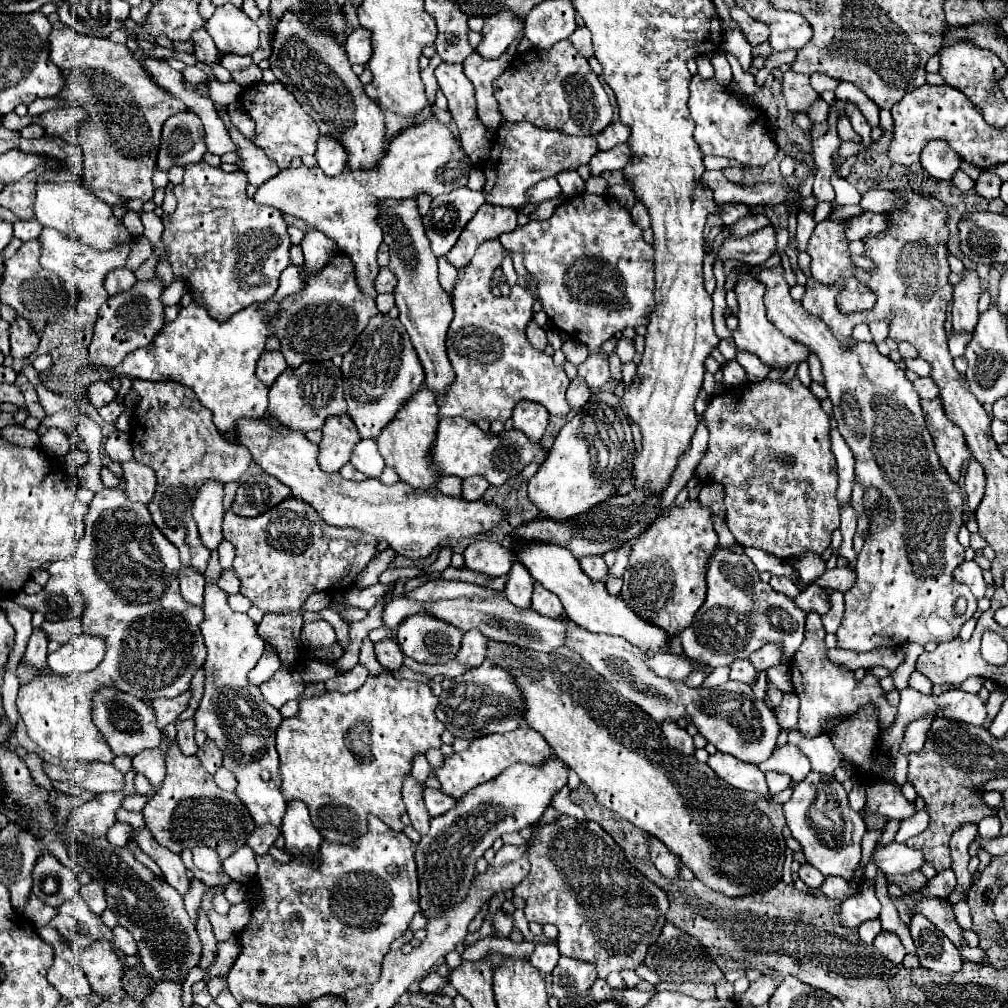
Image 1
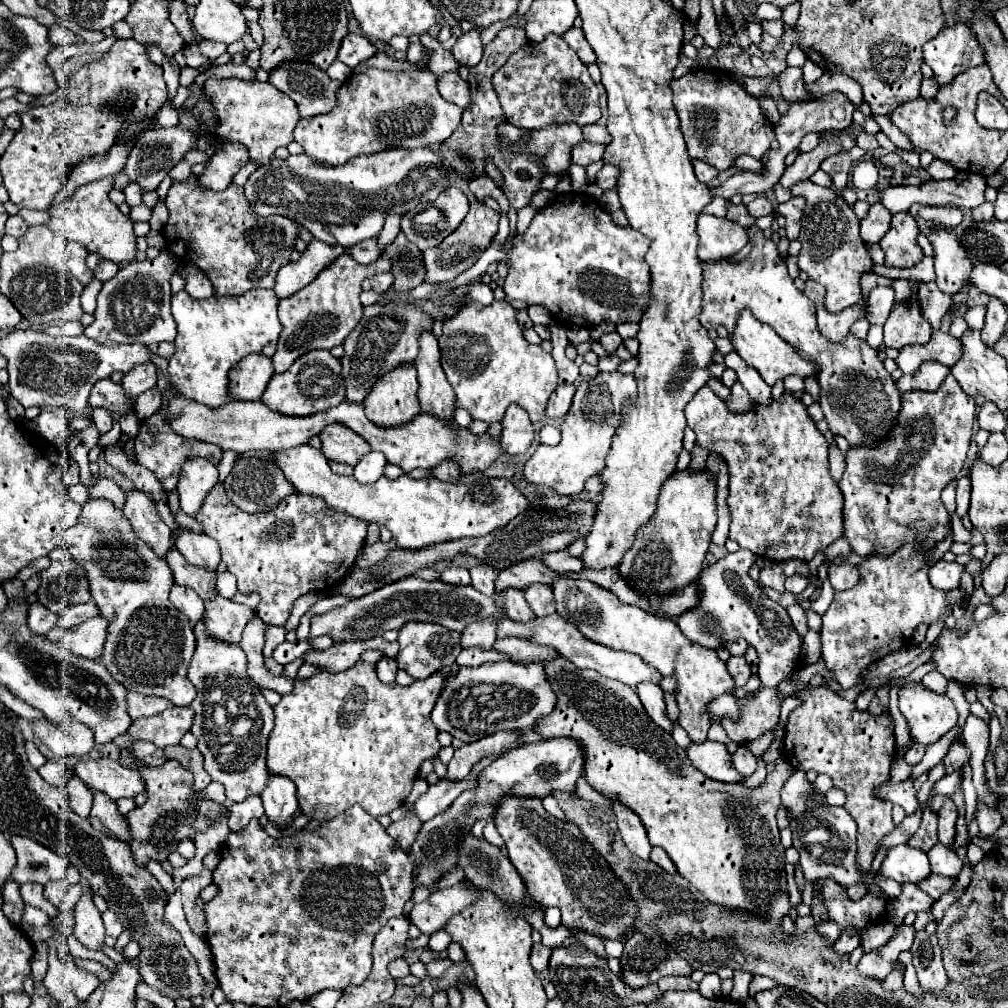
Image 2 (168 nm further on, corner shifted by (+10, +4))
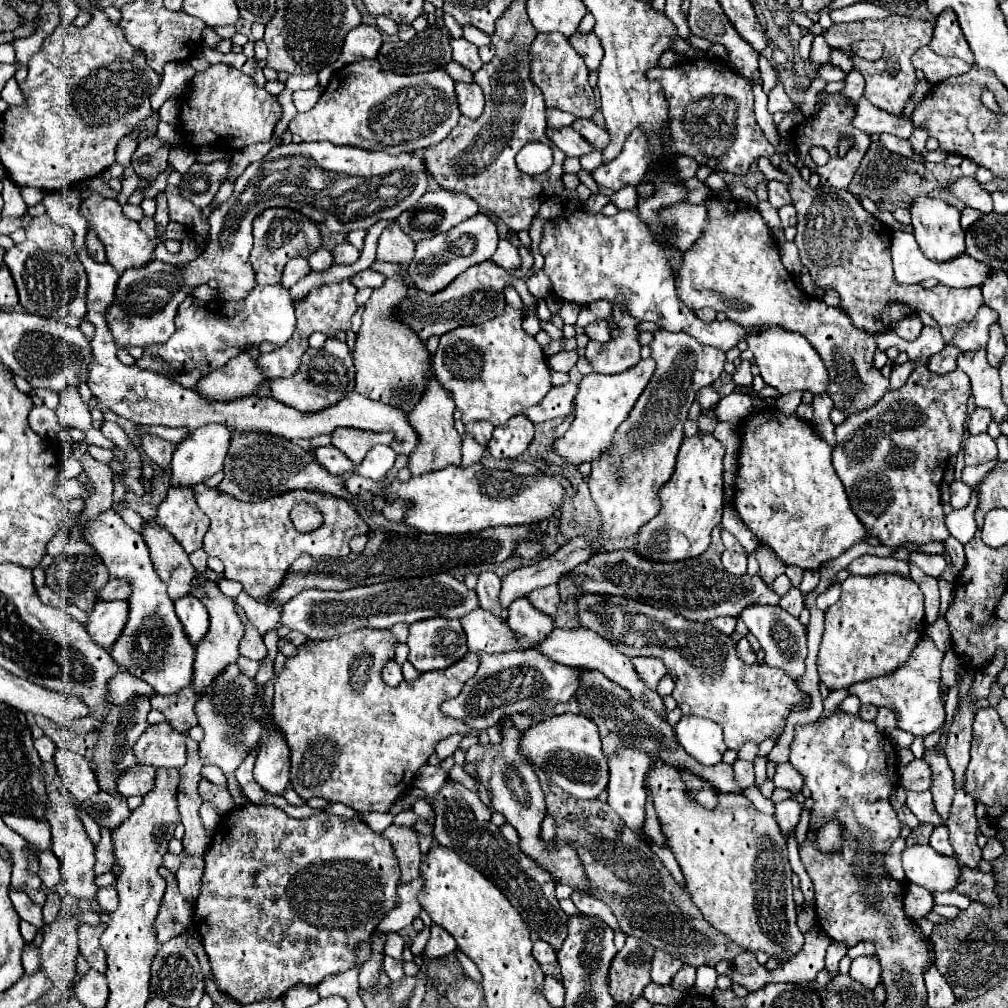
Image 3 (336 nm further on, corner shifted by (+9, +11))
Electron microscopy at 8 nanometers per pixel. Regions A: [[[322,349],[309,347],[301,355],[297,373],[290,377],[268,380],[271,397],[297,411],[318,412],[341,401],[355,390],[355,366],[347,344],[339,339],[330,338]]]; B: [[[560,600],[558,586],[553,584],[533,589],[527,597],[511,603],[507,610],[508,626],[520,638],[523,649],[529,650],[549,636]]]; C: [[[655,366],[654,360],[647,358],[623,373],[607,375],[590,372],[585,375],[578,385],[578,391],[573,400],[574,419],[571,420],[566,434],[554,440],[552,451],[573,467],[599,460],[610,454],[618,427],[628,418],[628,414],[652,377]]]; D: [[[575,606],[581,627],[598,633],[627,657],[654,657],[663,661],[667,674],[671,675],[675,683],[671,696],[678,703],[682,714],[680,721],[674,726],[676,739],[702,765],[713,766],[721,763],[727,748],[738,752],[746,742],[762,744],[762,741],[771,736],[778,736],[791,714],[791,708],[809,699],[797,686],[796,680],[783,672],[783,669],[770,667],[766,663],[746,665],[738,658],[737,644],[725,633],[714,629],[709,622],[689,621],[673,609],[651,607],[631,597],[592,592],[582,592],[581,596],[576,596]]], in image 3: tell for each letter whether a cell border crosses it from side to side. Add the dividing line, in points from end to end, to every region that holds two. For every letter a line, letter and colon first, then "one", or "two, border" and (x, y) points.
A: one
B: two, border (527, 597), (536, 608), (552, 618)
C: one
D: two, border (682, 716), (692, 715), (714, 720), (721, 727), (723, 743), (726, 748)

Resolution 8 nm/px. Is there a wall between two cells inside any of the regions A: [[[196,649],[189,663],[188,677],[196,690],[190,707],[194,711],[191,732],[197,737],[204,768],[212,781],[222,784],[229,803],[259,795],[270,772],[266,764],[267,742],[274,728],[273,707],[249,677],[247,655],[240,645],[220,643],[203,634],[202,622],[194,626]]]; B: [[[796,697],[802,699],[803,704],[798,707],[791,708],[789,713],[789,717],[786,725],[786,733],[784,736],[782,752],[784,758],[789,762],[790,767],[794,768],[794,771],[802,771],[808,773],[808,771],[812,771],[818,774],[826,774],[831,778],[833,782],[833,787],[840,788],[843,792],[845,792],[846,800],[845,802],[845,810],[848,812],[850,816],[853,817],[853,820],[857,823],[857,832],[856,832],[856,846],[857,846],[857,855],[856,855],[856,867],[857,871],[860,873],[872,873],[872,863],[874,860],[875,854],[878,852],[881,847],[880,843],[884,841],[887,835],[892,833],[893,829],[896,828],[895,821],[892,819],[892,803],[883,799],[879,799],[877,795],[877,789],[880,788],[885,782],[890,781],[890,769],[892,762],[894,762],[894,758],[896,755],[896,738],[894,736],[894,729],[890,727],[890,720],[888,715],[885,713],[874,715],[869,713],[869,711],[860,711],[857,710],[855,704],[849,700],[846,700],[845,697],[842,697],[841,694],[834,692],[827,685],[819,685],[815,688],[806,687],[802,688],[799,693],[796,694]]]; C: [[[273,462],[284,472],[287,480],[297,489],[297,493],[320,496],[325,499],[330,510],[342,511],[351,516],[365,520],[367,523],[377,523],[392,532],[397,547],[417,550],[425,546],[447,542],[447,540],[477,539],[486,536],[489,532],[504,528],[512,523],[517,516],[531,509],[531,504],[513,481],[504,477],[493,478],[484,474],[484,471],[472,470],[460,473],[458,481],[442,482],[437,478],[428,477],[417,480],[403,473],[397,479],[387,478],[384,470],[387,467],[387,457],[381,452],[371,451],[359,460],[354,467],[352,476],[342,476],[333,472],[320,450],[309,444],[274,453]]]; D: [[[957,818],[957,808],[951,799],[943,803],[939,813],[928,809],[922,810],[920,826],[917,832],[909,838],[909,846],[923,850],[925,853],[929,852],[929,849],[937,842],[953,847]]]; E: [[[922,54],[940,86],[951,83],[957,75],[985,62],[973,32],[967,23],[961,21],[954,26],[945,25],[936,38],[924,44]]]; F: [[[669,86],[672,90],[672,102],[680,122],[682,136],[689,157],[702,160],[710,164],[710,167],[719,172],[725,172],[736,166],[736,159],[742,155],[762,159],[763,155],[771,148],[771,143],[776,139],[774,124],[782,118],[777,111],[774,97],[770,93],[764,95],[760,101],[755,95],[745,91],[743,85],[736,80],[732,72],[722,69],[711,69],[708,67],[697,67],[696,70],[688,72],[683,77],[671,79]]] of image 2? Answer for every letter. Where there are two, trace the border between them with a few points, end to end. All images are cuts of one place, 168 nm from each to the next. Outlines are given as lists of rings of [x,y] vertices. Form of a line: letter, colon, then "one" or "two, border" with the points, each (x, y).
A: one
B: one
C: two, border (352, 474), (362, 484), (373, 483), (383, 474)
D: two, border (937, 813), (936, 834), (938, 841)
E: one
F: two, border (760, 101), (760, 111), (773, 124)

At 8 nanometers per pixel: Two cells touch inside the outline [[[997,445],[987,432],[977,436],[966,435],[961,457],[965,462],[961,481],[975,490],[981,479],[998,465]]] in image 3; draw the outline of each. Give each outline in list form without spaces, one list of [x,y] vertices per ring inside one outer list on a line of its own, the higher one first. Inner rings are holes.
[[[987,432],[977,436],[966,435],[963,440],[961,457],[966,466],[985,463],[998,455],[997,445]]]
[[[998,456],[995,459],[989,459],[985,463],[980,463],[978,465],[964,466],[964,471],[962,471],[961,481],[970,485],[970,488],[975,490],[981,479],[992,471],[996,465],[998,465]]]

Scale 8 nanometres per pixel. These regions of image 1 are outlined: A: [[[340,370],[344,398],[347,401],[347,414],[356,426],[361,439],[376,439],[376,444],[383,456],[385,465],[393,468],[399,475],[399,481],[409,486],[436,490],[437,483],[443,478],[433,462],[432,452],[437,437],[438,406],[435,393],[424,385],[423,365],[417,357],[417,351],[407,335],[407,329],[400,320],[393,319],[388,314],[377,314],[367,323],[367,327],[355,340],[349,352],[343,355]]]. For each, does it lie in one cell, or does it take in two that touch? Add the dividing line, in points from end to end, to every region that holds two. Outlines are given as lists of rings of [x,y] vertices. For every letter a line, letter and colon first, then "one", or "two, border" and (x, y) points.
A: two, border (424, 387), (404, 404), (375, 438)

